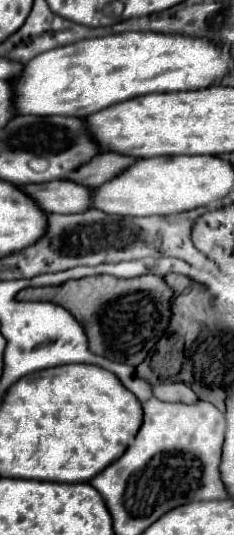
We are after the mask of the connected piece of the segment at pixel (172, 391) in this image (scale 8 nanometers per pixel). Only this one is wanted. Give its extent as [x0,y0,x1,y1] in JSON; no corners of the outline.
[154,383,198,405]

